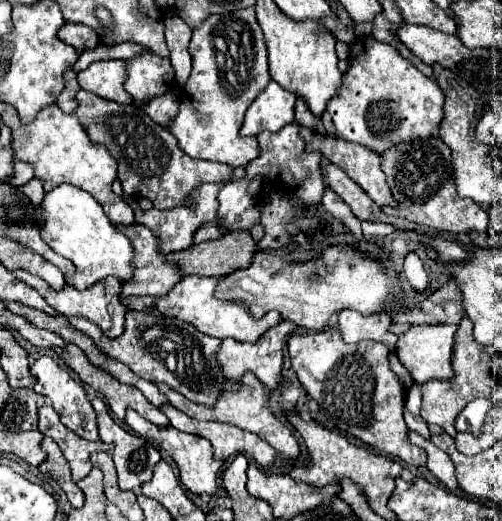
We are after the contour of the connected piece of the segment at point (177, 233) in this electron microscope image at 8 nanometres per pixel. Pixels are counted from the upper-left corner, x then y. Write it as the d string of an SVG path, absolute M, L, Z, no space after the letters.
M203 184L201 188L197 188L191 194L191 204L189 206L177 206L173 210L135 210L135 222L133 224L141 224L147 226L157 238L159 238L159 252L161 254L169 254L175 250L185 250L193 244L193 234L207 226L207 224L215 224L217 222L217 194L221 190L221 184Z

